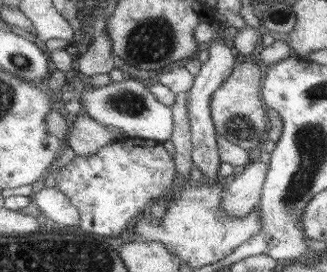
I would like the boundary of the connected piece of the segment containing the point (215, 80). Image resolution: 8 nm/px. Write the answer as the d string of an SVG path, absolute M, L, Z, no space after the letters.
M217 18L216 20L219 31L213 40L205 46L206 55L202 58L200 71L193 78L192 86L186 92L188 93L187 111L191 136L191 162L200 170L202 178L206 178L208 182L214 181L215 183L221 180L217 175L217 168L220 162L215 141L216 133L210 118L209 100L211 94L230 77L235 68L235 56L232 55L232 48L230 50L224 41L224 26Z

